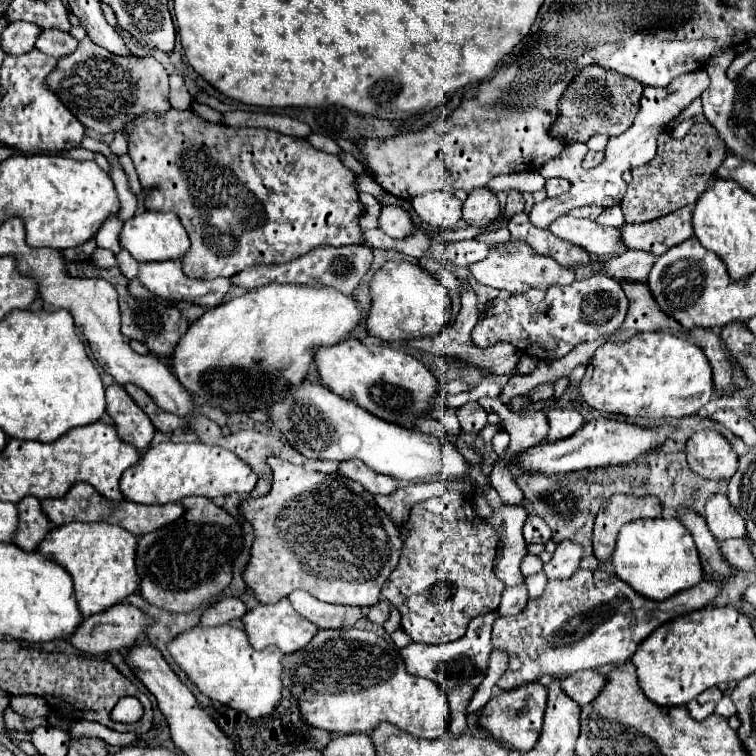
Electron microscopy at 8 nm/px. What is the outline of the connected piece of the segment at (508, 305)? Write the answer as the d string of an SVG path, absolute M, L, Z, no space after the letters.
M596 274L584 280L576 280L570 286L528 290L506 300L504 296L492 300L486 316L480 318L472 330L472 342L480 348L492 346L496 342L510 342L520 352L550 362L564 358L574 346L582 342L594 342L600 336L616 332L624 324L626 312L628 298L622 286L604 274Z

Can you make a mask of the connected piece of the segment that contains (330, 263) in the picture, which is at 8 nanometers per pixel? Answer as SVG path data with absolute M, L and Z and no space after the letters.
M358 244L358 246L318 246L312 248L308 254L302 254L296 260L290 260L286 264L272 264L272 266L252 266L248 270L242 270L240 274L232 276L232 284L242 286L246 290L260 288L266 284L326 284L332 286L344 294L352 294L360 282L360 278L368 272L372 264L372 250Z

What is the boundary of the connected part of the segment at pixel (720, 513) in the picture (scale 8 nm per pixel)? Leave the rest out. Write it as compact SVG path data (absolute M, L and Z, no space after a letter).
M714 494L704 506L704 518L708 522L710 532L716 540L728 538L742 538L746 536L744 518L740 518L736 506L728 502L726 494Z

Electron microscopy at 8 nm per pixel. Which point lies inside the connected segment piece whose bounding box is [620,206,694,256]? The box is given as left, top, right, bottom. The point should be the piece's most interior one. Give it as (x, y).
(656, 236)

